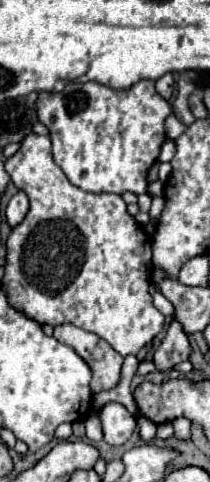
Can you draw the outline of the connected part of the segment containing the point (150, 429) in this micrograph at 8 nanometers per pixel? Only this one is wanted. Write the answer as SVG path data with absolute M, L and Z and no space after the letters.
M138 417L138 435L140 435L140 439L142 441L150 441L150 439L154 439L154 431L156 431L156 427L154 427L154 423L152 421L148 421L146 417Z

